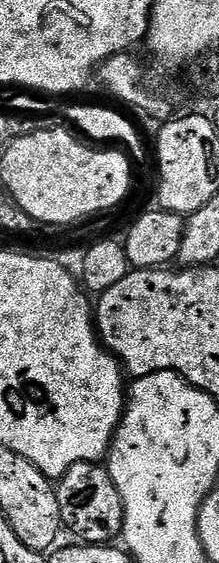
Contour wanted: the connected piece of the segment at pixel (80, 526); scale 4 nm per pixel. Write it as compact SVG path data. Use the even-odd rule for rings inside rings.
M79 462L59 475L55 483L58 512L65 531L73 530L84 544L112 544L123 535L124 509L122 496L110 476L107 465L100 462Z

